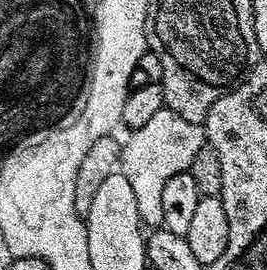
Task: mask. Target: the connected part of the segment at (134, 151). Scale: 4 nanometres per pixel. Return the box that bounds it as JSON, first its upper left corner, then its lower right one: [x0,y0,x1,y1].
[119,108,185,228]

